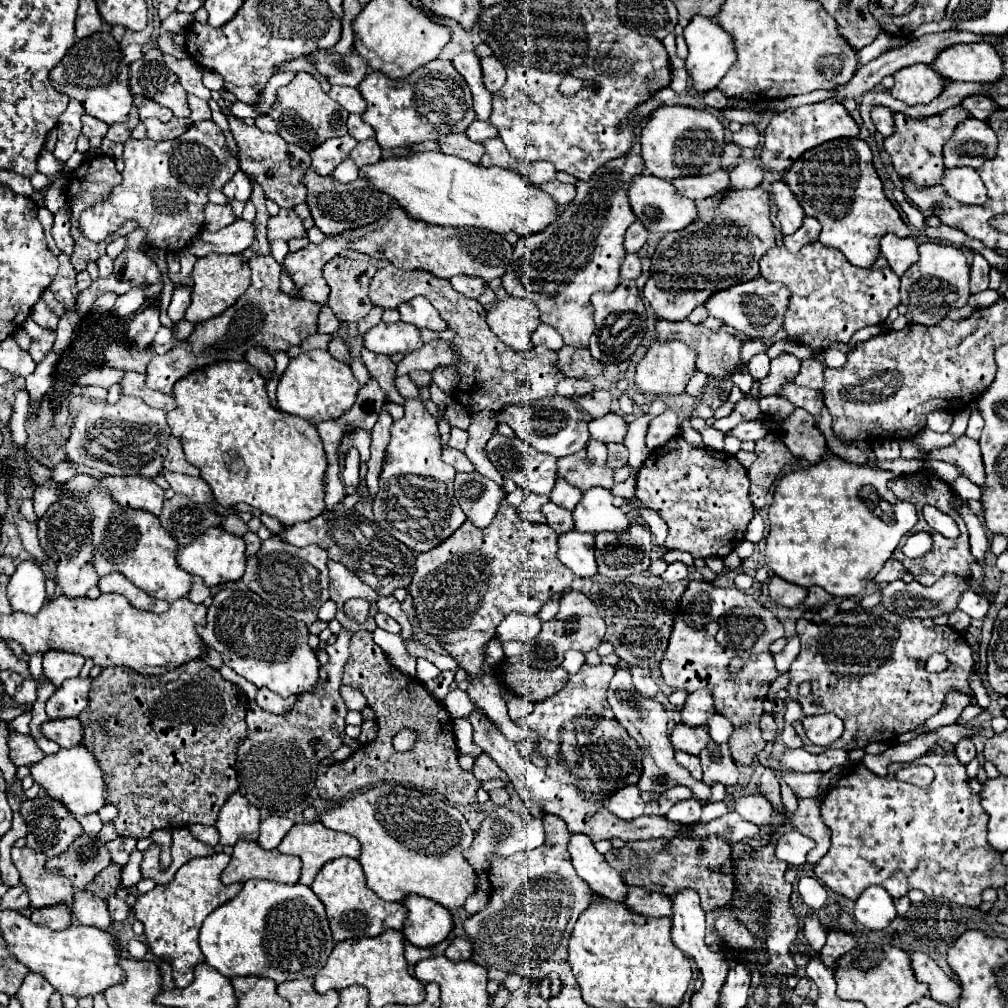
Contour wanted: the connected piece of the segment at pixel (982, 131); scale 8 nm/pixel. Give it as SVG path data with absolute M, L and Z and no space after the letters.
M966 118L944 144L944 166L978 168L996 154L998 138L992 128L976 118Z

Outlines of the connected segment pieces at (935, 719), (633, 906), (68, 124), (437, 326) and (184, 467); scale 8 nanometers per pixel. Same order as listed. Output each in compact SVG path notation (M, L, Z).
M952 692L952 696L948 696L948 700L944 700L944 704L942 704L942 708L940 708L940 712L936 716L932 716L922 728L916 728L914 732L908 732L908 734L896 738L896 742L902 744L902 742L912 740L920 732L932 732L932 730L936 730L940 726L954 724L968 704L972 704L972 700L968 700L968 696L964 696L964 692Z
M630 886L624 904L628 906L628 910L638 912L640 916L672 918L672 898L668 898L666 894L656 894L656 892L648 892L644 888Z
M70 100L68 108L58 120L58 142L54 148L54 156L64 164L76 150L76 138L80 136L82 124L80 116L84 114L84 108L80 106L78 100Z
M416 296L412 300L408 300L406 304L398 306L400 318L402 322L414 324L416 328L428 328L428 330L446 330L446 322L440 318L440 314L434 310L434 306L422 298Z
M174 436L168 438L168 454L166 454L166 460L164 460L164 468L170 470L170 472L200 476L200 470L196 466L186 462L184 452L182 452L182 444Z

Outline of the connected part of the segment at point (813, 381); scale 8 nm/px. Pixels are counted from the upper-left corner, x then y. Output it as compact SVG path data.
M804 360L798 372L798 384L800 386L812 386L814 390L822 390L824 386L824 366L818 360Z

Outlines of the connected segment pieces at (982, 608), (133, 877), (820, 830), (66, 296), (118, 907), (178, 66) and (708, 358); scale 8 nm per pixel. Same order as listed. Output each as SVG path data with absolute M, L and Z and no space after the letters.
M968 590L968 592L962 594L958 608L960 608L962 612L966 612L966 614L968 614L970 618L974 618L974 620L982 620L982 618L986 616L990 604L988 604L988 598L986 598L986 596L980 596L980 594Z
M134 850L130 854L130 860L122 866L122 884L124 886L136 886L140 882L140 862L142 862L142 852L140 850Z
M806 798L806 800L798 802L794 826L800 834L804 834L816 842L816 848L808 854L808 864L816 864L830 848L830 830L822 822L820 806L814 798Z
M66 254L58 256L58 274L56 280L50 284L50 290L54 292L56 300L60 304L64 304L64 308L74 308L76 298L78 298L78 290L76 290L76 272L70 264L70 258Z
M112 896L112 898L108 900L108 908L110 908L110 916L112 916L112 920L122 922L122 920L128 918L128 912L130 912L130 910L128 910L128 904L126 904L124 900Z
M162 54L166 66L178 74L180 84L186 88L186 92L202 98L202 100L210 100L210 90L202 84L202 66L196 64L192 58L184 58L184 60L176 60L170 54Z
M658 320L658 336L656 340L660 342L668 342L668 340L680 340L688 346L692 346L696 352L698 352L698 370L706 372L708 376L716 378L716 380L726 380L726 376L734 374L738 368L740 368L740 350L742 350L742 344L744 340L738 338L738 334L726 330L726 328L720 328L720 330L706 330L702 324L692 324L688 320L682 320L682 322L666 322L666 320Z

